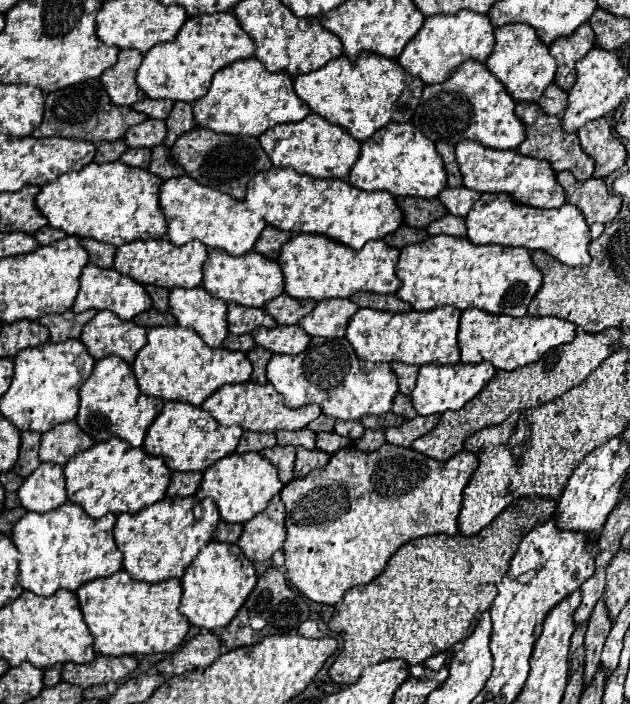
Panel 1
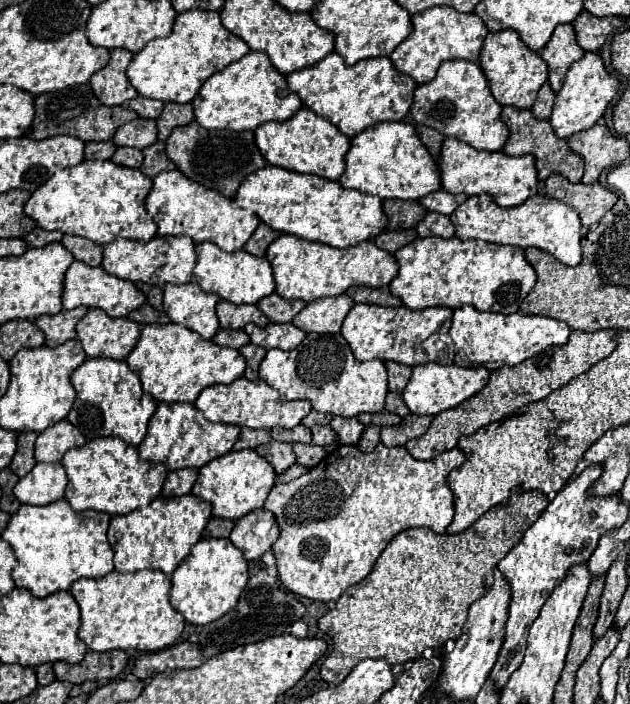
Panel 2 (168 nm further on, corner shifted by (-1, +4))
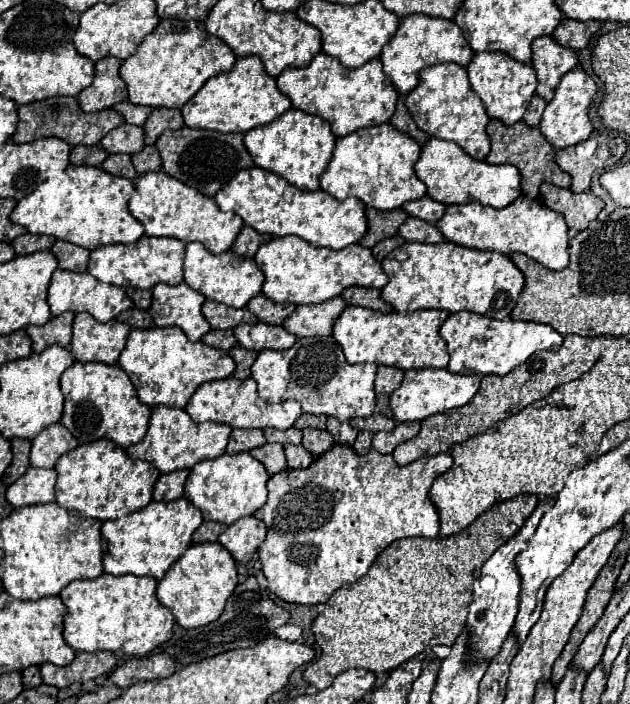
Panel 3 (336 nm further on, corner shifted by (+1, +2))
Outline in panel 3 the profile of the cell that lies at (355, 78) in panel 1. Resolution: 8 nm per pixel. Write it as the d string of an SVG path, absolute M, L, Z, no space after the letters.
M320 52L304 68L286 68L276 78L276 84L280 92L290 98L294 108L306 114L316 114L330 122L332 134L338 138L358 128L390 122L400 98L392 80L384 74L382 62L378 58L366 62L360 68L346 68L338 62L338 58Z

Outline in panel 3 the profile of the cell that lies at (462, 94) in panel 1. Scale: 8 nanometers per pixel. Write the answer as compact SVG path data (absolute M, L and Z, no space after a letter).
M446 62L446 64L436 64L432 68L426 68L420 74L418 86L406 96L406 106L414 122L418 124L418 128L424 130L426 134L456 142L476 160L484 160L488 156L490 142L486 134L486 124L490 118L482 100L474 94L464 66Z

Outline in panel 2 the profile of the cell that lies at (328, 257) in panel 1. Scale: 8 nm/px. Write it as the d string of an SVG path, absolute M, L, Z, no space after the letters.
M280 234L266 250L266 260L274 272L276 294L286 300L300 298L304 302L344 294L350 286L388 286L398 274L394 256L380 250L374 242L360 242L350 248L332 248L320 242L296 238L292 234Z

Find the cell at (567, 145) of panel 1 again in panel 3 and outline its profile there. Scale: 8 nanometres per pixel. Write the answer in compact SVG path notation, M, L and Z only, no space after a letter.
M490 120L488 122L488 136L492 140L492 150L486 156L488 164L514 164L520 174L522 174L522 190L526 196L530 198L538 198L538 188L542 182L552 182L560 188L570 188L572 178L568 176L568 172L560 170L560 166L556 166L556 148L540 134L538 128L528 126L524 120L506 126L502 124L502 120Z

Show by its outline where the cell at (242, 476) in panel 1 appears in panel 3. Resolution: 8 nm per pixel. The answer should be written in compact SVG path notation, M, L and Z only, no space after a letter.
M248 452L222 454L216 460L204 460L190 470L184 486L184 498L188 498L196 508L202 510L204 520L216 520L232 524L242 516L254 514L266 502L266 482L268 472L262 462L256 462Z

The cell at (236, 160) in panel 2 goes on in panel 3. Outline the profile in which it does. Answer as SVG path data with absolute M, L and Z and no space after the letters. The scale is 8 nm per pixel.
M168 130L156 140L156 148L162 156L162 168L166 174L178 178L180 182L196 188L204 196L214 198L216 190L224 186L224 182L232 180L240 170L254 166L252 156L244 146L244 134L222 134L214 130Z

